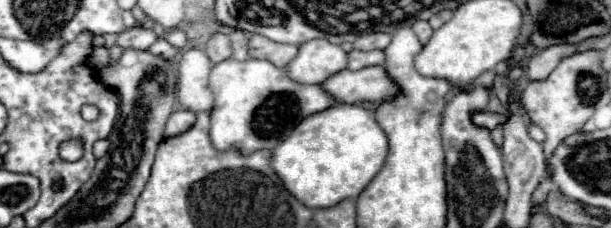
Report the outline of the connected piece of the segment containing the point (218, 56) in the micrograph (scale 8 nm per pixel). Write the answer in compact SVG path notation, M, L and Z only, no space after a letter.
M214 34L214 36L208 40L208 44L206 44L206 52L208 52L208 58L210 58L214 64L232 58L230 38L224 36L224 34Z

